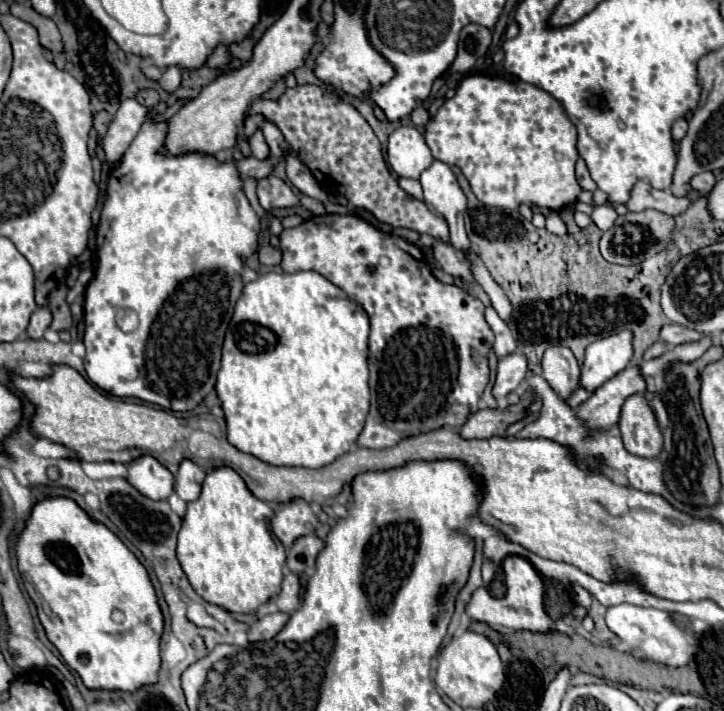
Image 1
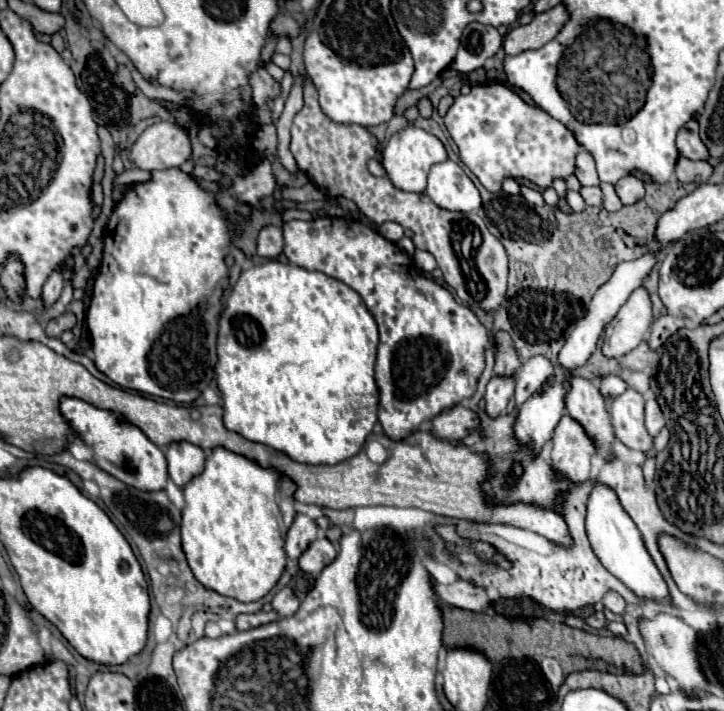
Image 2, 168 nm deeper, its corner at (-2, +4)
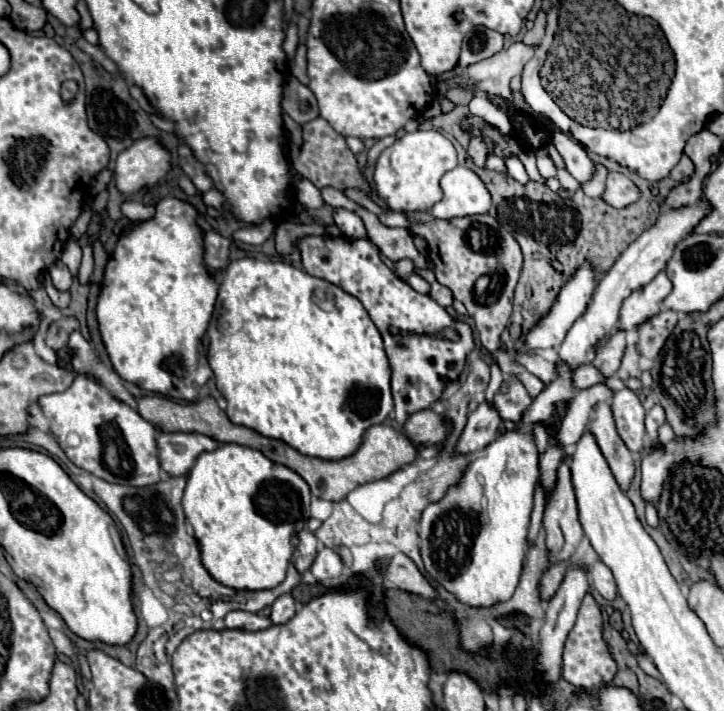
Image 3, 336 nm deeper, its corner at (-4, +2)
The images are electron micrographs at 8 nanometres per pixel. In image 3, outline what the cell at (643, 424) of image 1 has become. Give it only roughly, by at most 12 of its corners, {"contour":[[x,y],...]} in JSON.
{"contour":[[630,388],[614,392],[616,428],[630,452],[644,448],[644,406]]}

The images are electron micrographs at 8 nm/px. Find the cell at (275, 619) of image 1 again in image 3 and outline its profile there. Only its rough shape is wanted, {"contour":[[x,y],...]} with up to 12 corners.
{"contour":[[234,610],[224,616],[226,628],[264,630],[268,616]]}

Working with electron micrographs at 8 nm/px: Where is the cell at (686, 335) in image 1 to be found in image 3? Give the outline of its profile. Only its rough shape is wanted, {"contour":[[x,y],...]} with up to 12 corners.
{"contour":[[662,310],[638,324],[638,352],[654,360],[678,322]]}

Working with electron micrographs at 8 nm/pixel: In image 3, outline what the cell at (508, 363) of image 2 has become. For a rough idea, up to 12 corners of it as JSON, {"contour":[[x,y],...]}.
{"contour":[[506,380],[494,396],[502,420],[522,422],[532,398],[520,380]]}

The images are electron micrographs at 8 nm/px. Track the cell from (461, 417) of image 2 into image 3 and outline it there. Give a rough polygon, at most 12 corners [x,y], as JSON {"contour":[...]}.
{"contour":[[432,410],[414,412],[402,432],[414,448],[442,442],[450,428]]}

